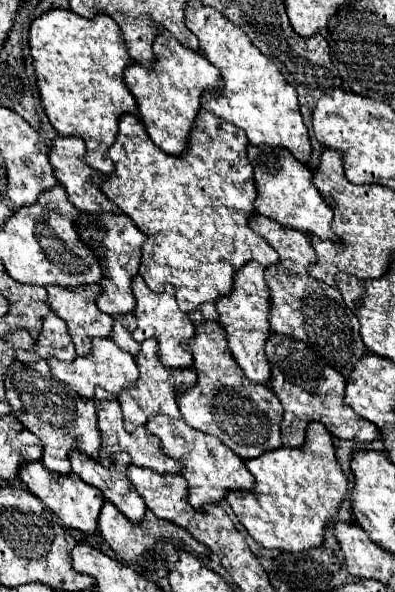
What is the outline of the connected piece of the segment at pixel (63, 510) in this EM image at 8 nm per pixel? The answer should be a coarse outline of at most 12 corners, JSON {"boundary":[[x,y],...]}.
{"boundary":[[40,462],[20,478],[68,528],[96,534],[104,494]]}

